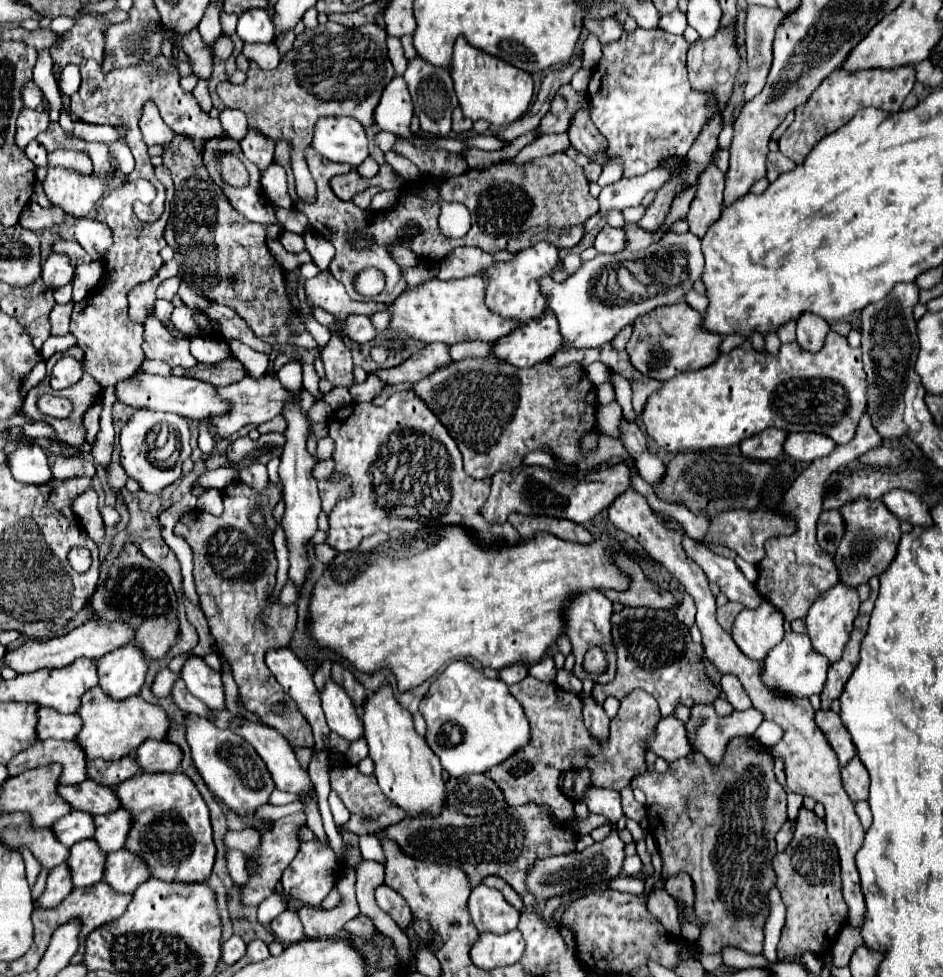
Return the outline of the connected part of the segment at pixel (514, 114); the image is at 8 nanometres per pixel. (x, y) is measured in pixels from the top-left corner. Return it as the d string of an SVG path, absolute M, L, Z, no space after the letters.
M457 38L453 58L451 58L451 78L455 84L455 94L463 114L471 120L487 120L493 126L511 124L521 118L533 98L533 78L525 70L509 66L495 60L491 54L483 54L479 48L471 46L465 38Z

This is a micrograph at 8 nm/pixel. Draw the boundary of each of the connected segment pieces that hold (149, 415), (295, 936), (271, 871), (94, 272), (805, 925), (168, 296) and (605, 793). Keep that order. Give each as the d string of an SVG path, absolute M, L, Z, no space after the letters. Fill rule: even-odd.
M135 410L133 412L133 418L129 418L129 422L123 426L121 430L121 464L127 472L127 476L135 478L141 488L145 492L159 492L163 490L165 486L173 484L175 480L181 478L181 464L183 460L187 460L191 456L191 448L189 448L189 426L187 426L187 418L179 416L179 414L169 414L169 412L155 412L155 410ZM157 422L169 422L173 424L173 428L177 428L181 432L181 456L179 456L179 462L173 466L173 468L157 468L155 464L151 464L149 460L149 448L147 448L147 434L151 432L153 424Z
M285 910L281 912L273 922L271 922L271 930L275 934L275 938L281 942L281 944L293 944L293 942L299 942L303 940L303 926L301 926L301 920L297 916L295 910Z
M291 814L291 816L285 816L277 822L273 822L273 830L269 830L269 834L261 836L261 846L259 846L259 854L257 854L257 872L249 872L249 884L245 888L241 888L243 904L257 906L261 900L265 900L273 892L283 870L291 864L291 860L295 858L295 854L301 846L299 830L303 826L305 826L305 814Z
M91 262L91 264L81 264L75 270L73 278L73 302L81 302L101 280L103 268L101 262Z
M799 810L795 820L795 836L785 852L773 858L777 874L777 888L787 908L785 926L777 946L779 960L801 958L805 952L825 956L833 948L833 942L845 926L845 900L841 896L839 856L835 844L829 840L823 818L815 816L813 810Z
M176 276L162 282L156 291L157 299L164 299L171 302L178 292L179 282L180 279Z
M589 786L585 793L584 801L587 804L589 812L601 814L601 816L609 818L613 824L619 818L623 818L620 793L615 790Z

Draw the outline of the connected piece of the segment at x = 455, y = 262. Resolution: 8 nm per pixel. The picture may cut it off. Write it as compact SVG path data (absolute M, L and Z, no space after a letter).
M457 248L453 254L449 254L441 266L437 278L441 280L451 280L451 278L465 278L471 274L479 274L491 268L495 264L495 258L491 254L485 254L483 250L477 248Z

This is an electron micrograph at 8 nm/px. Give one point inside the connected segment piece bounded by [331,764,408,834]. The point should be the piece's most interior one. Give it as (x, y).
(369, 810)

